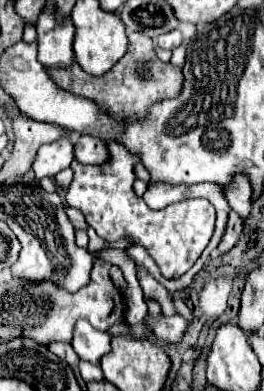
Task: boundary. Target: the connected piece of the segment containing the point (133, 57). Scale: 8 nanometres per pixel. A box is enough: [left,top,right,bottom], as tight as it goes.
[44,32,184,118]

